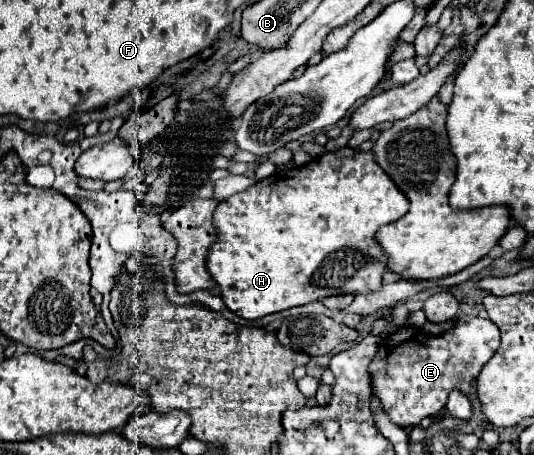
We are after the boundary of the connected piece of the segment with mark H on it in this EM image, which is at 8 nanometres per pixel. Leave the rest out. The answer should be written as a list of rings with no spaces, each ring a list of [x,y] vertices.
[[[352,147],[326,151],[320,157],[312,159],[310,163],[302,165],[302,167],[294,167],[294,169],[288,169],[288,171],[276,171],[274,175],[254,183],[246,191],[240,191],[232,197],[220,201],[218,207],[214,209],[214,215],[212,215],[212,223],[214,223],[214,229],[216,229],[216,241],[208,249],[206,271],[210,273],[210,277],[220,287],[220,297],[224,299],[226,307],[232,313],[236,313],[238,317],[250,319],[250,321],[260,319],[260,317],[270,315],[270,313],[278,313],[278,311],[284,311],[284,309],[292,309],[292,307],[300,307],[300,305],[306,305],[306,303],[312,303],[312,301],[320,301],[320,299],[330,297],[330,295],[370,293],[370,291],[376,291],[376,289],[382,287],[382,275],[388,271],[386,269],[386,255],[382,253],[380,245],[374,241],[374,235],[382,225],[394,223],[402,215],[406,215],[408,205],[410,205],[408,199],[398,191],[398,187],[392,183],[392,179],[378,167],[378,163],[374,161],[374,155],[370,151],[362,153],[362,151],[352,149]]]

